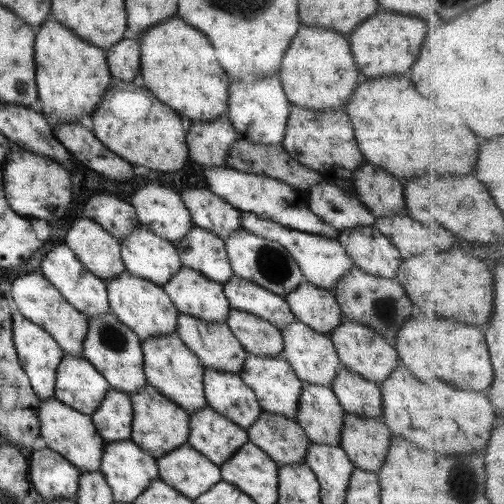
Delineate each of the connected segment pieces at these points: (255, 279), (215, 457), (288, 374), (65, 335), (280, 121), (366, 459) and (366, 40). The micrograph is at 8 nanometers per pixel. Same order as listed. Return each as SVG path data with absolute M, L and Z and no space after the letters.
M240 230L225 240L224 245L233 275L248 280L277 296L284 297L293 292L293 289L304 280L292 257L280 244L272 240L265 240L246 230Z
M209 407L189 417L188 445L215 466L221 466L248 441L248 434Z
M247 353L241 372L238 375L254 392L262 411L269 414L278 414L289 420L296 420L303 382L295 376L293 369L285 359L277 356L255 356L254 354Z
M33 271L27 274L17 274L17 278L12 282L10 293L23 318L47 332L57 346L62 348L64 355L82 356L82 344L88 329L87 319L68 302L65 302L57 289L45 280L41 273Z
M277 75L253 82L231 80L228 86L226 115L239 138L255 144L279 144L286 129L288 114L289 103Z
M344 412L340 447L354 468L377 473L384 463L391 433L385 423Z
M377 12L373 18L365 20L359 28L355 28L353 34L349 36L349 46L361 80L397 76L409 70L419 56L423 30L429 30L429 24L423 24L419 18L407 18L389 12Z

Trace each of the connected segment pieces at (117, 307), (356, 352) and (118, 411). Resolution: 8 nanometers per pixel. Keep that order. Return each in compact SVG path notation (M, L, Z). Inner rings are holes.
M124 270L119 276L106 282L106 297L108 307L115 315L115 319L123 327L131 330L140 343L150 338L175 333L178 310L163 289L152 282L138 276L131 276Z
M343 322L328 335L332 340L336 355L345 370L357 372L361 378L379 386L397 365L397 354L381 336L361 323Z
M109 386L97 410L90 417L95 430L105 442L130 438L132 406L127 394Z

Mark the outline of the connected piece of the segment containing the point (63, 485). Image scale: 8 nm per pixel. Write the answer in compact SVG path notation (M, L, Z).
M44 447L31 452L28 481L44 502L52 498L73 500L80 471L53 449Z

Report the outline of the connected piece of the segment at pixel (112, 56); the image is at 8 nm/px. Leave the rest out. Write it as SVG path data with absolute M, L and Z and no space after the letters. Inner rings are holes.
M121 40L104 52L113 84L131 83L140 74L139 44L135 40Z

